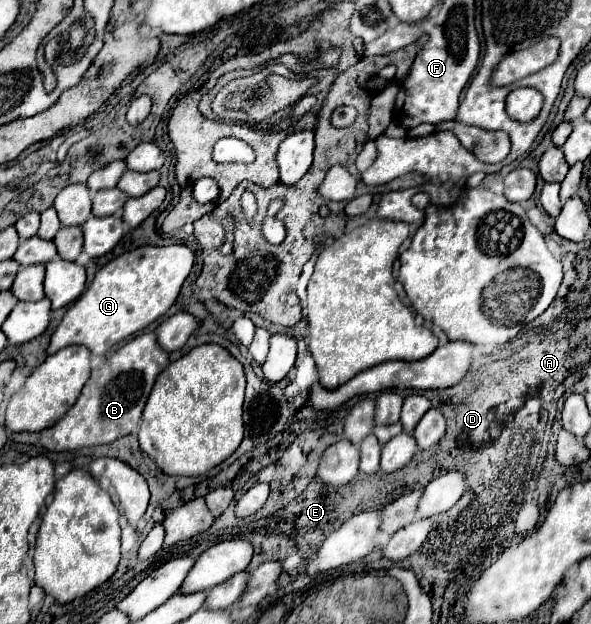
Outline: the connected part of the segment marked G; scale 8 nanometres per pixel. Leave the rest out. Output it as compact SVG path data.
M186 245L168 247L138 247L108 261L92 279L90 287L64 313L54 331L48 355L68 347L86 345L92 355L104 355L118 341L134 335L160 319L176 301L184 279L194 263L194 255Z

